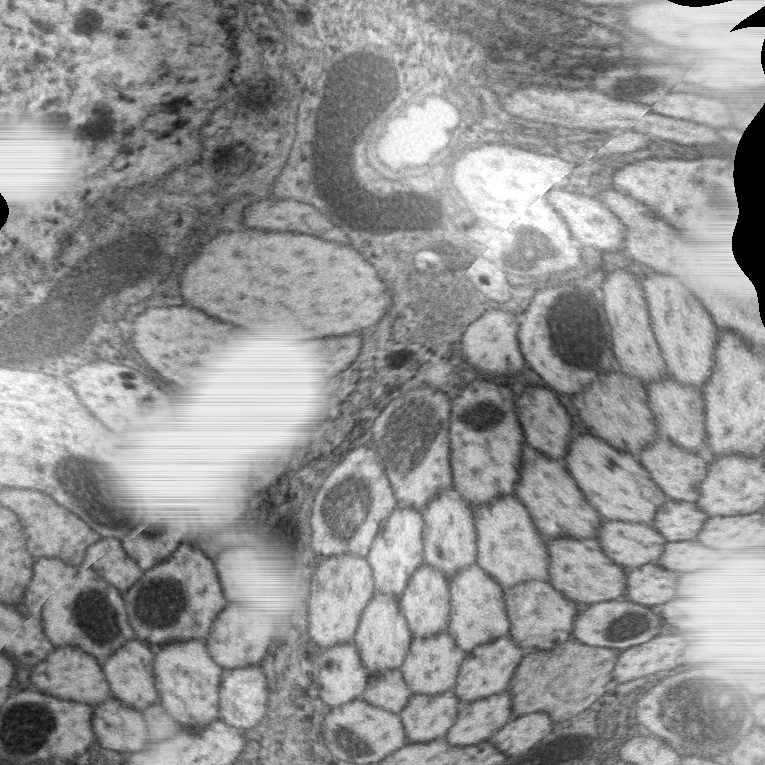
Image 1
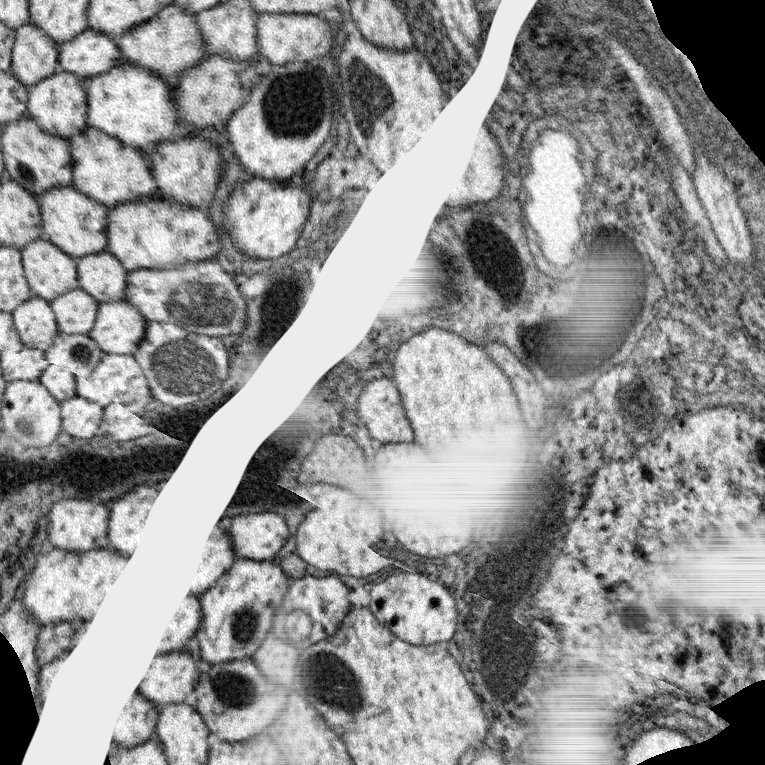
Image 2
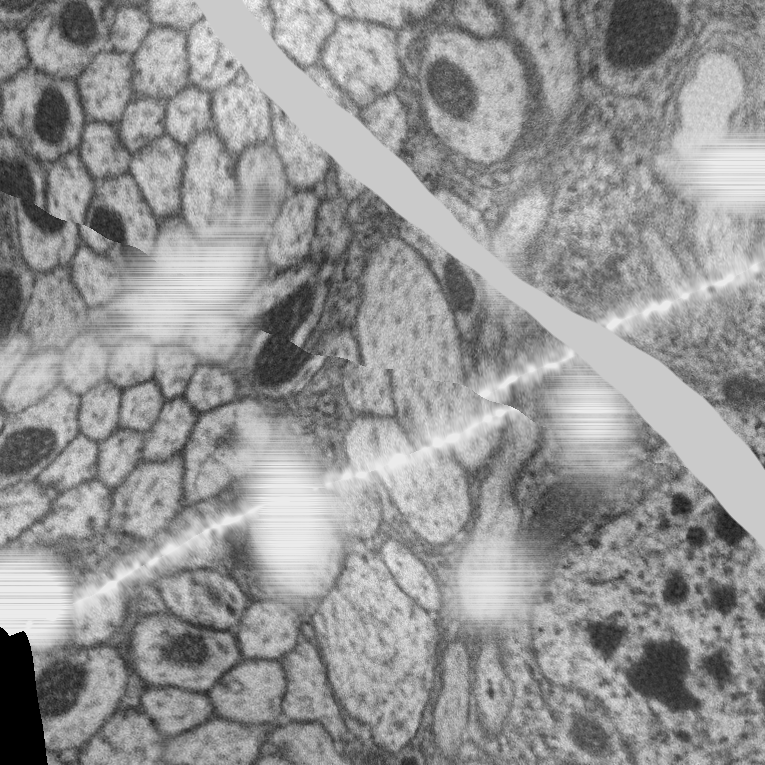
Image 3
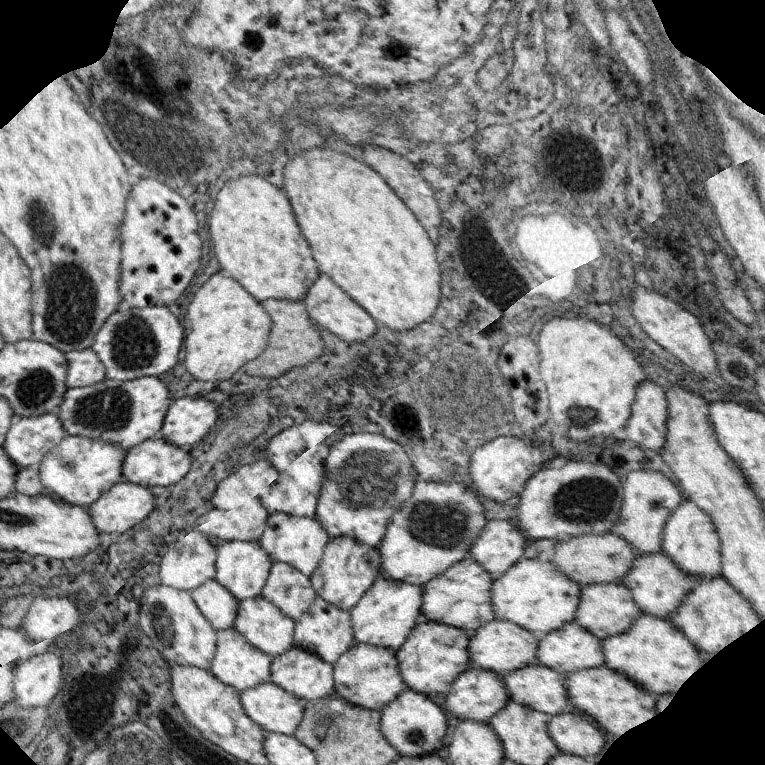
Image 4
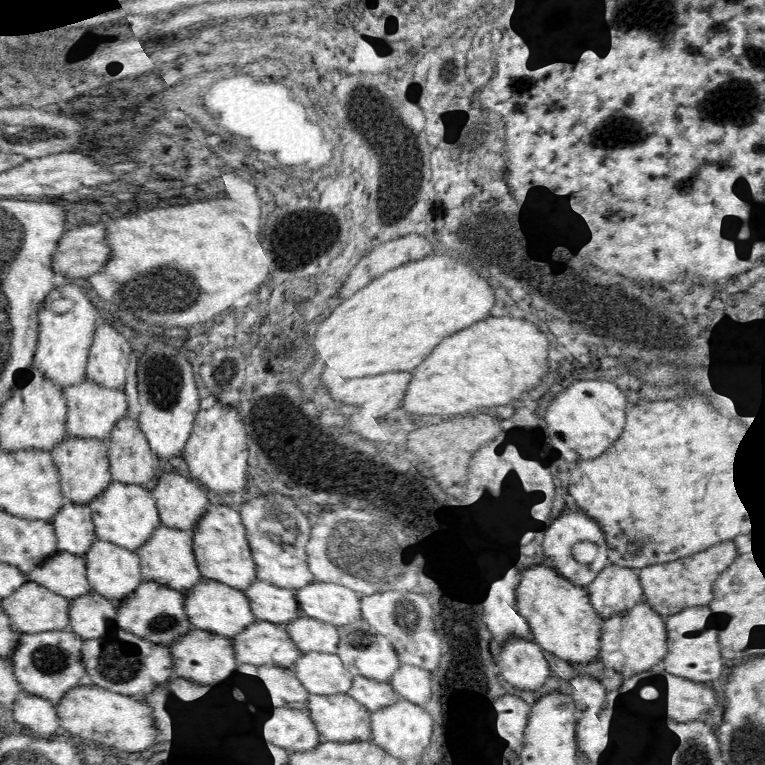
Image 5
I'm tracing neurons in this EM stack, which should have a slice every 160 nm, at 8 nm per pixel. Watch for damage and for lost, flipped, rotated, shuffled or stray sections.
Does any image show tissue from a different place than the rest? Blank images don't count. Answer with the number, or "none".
none

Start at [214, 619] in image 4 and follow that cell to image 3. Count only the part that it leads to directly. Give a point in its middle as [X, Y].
[75, 466]

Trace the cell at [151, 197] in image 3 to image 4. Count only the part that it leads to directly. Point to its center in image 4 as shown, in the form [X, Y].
[499, 646]

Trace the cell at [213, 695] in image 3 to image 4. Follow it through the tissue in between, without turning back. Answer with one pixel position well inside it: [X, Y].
[85, 370]

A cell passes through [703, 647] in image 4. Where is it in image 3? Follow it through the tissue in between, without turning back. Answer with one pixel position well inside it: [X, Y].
[302, 17]

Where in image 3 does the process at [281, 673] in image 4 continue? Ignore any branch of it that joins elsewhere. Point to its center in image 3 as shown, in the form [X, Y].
[84, 366]

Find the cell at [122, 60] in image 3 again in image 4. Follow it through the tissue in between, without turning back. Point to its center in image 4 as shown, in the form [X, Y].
[519, 727]

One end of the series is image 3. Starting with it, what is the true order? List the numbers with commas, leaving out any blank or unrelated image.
3, 5, 2, 1, 4

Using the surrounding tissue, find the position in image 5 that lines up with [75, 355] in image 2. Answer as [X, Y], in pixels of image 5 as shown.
[356, 638]

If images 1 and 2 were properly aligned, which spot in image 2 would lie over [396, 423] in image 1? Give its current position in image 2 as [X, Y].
[235, 321]

